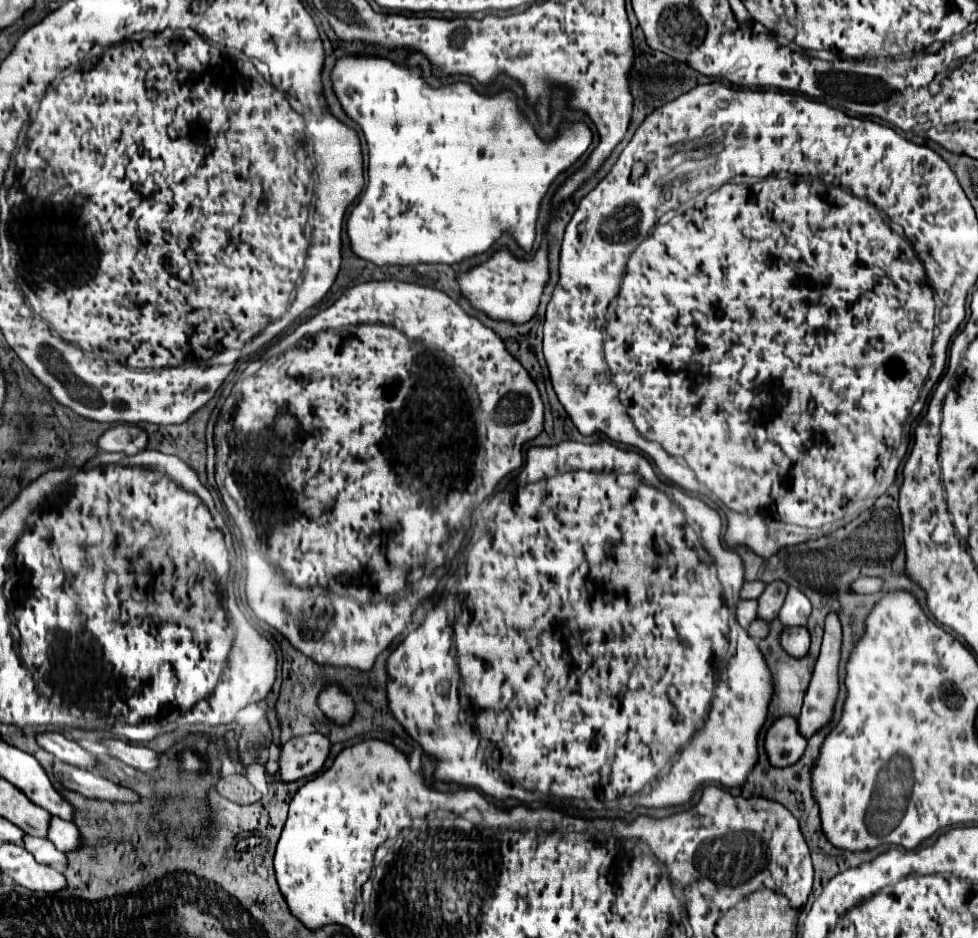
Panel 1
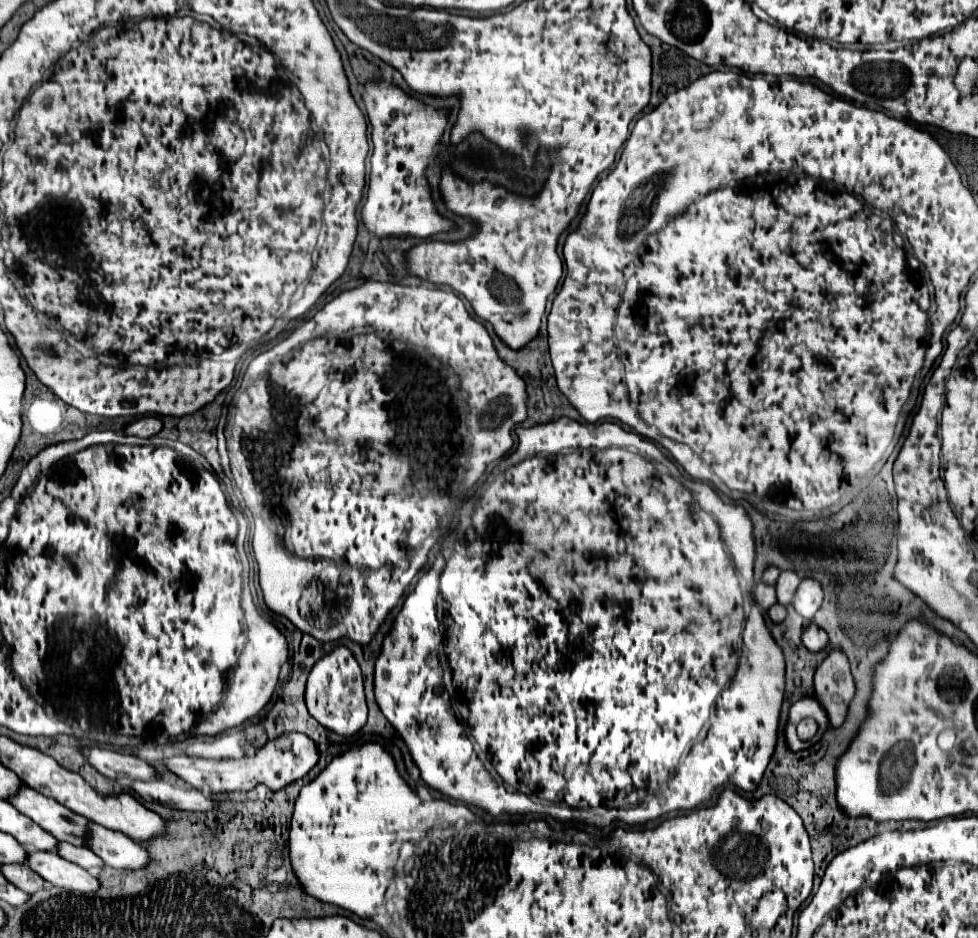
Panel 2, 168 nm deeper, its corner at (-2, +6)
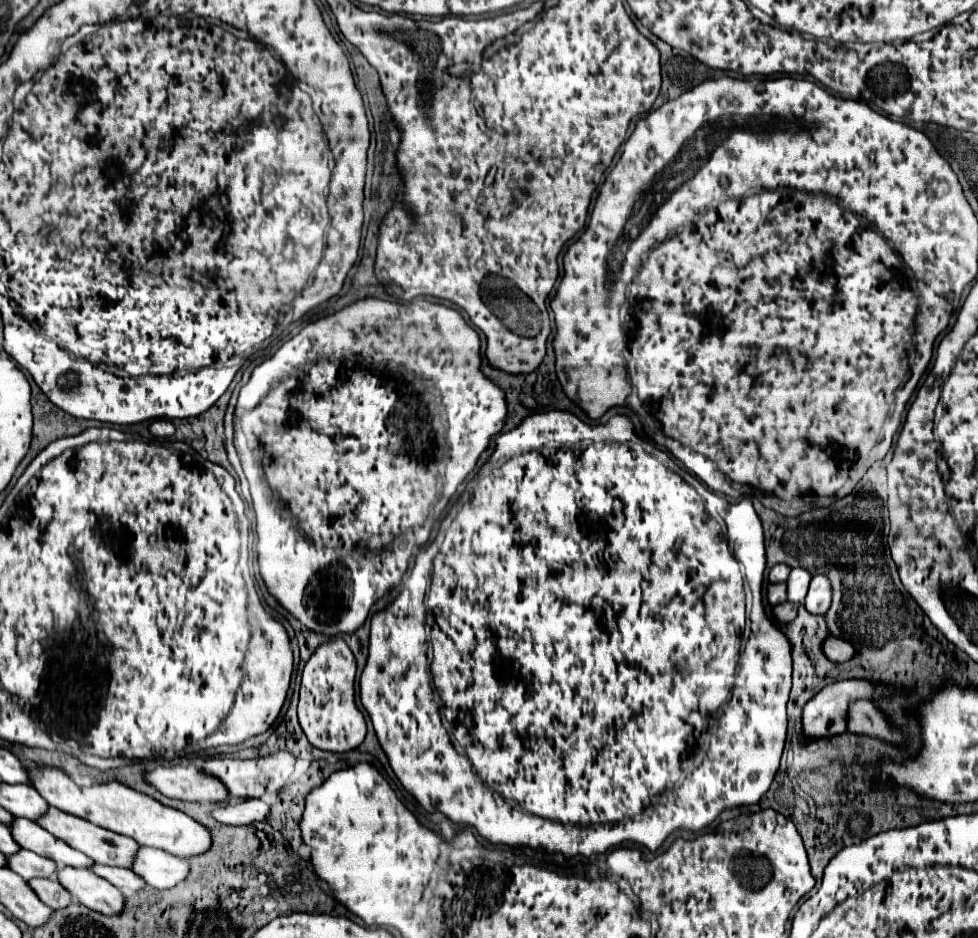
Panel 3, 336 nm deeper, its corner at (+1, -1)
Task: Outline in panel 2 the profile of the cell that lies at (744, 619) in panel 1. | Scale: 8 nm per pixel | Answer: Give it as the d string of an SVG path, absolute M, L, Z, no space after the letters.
M760 582L760 584L754 588L754 598L756 598L760 610L766 612L772 604L776 604L776 588Z

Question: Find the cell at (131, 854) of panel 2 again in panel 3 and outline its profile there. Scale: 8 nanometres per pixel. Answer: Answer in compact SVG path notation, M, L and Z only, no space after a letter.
M141 847L141 851L137 851L137 859L133 859L133 867L129 869L137 871L137 875L141 875L141 879L155 889L175 887L189 873L185 859L151 847Z

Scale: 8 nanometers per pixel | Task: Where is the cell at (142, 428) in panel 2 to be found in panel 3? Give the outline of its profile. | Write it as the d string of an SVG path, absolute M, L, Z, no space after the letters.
M155 421L149 425L149 433L155 437L171 437L175 433L175 427L171 421Z

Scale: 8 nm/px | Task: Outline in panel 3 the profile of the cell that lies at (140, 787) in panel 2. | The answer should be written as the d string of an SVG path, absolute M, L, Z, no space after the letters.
M247 799L235 807L217 807L211 815L221 825L249 825L253 821L263 821L269 815L269 805L261 799Z

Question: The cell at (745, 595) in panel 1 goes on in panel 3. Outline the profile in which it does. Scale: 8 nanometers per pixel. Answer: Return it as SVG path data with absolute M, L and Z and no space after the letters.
M775 565L771 571L769 571L769 583L783 583L789 575L789 567L787 565Z

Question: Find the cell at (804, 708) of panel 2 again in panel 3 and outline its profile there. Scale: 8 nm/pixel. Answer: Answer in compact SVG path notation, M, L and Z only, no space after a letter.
M847 679L847 681L831 683L831 685L823 687L811 701L805 703L805 707L803 707L803 735L821 739L821 737L845 733L847 731L847 727L845 727L847 707L849 707L851 701L857 701L857 699L873 699L875 701L875 699L885 697L885 695L887 695L885 687L873 685L873 683L863 681L863 679Z

